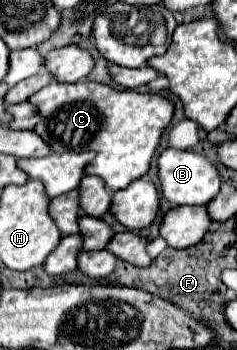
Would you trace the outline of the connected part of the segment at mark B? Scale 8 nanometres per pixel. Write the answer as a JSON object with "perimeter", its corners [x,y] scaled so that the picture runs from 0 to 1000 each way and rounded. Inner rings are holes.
{"perimeter":[[[705,423],[671,440],[662,480],[671,480],[662,503],[679,520],[679,560],[730,589],[772,589],[772,583],[797,583],[797,589],[840,583],[848,589],[924,554],[924,531],[932,531],[924,497],[907,486],[907,474],[882,469],[882,457],[865,457],[848,440]]]}

